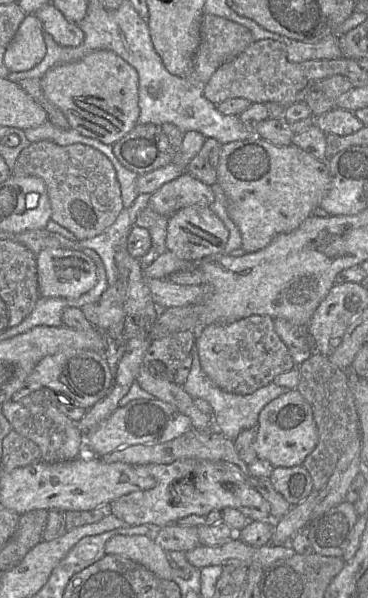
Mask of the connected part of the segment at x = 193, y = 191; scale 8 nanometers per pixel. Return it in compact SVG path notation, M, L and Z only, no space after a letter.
M184 171L152 193L148 207L169 218L183 207L192 205L210 207L213 201L211 186Z

